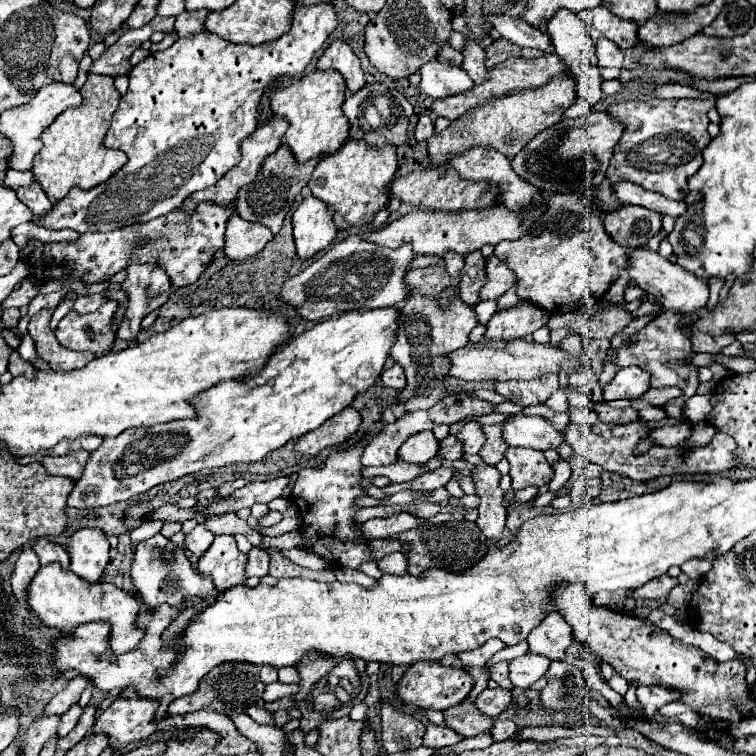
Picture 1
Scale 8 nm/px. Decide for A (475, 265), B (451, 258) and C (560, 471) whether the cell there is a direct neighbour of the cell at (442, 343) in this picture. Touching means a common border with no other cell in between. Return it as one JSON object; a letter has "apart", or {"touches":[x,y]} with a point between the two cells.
{"A":{"touches":[462,299]},"B":{"touches":[450,275]},"C":"apart"}

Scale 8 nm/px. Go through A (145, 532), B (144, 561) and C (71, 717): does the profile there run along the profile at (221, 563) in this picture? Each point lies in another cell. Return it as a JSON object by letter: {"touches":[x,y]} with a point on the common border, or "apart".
{"A":"apart","B":{"touches":[210,577]},"C":"apart"}

